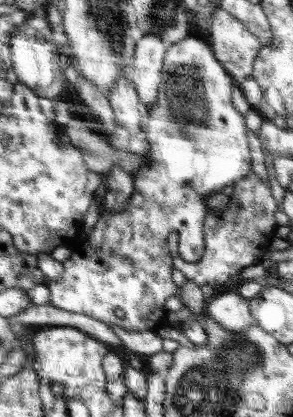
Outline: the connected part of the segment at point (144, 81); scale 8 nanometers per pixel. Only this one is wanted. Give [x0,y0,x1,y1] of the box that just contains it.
[131,34,166,111]

